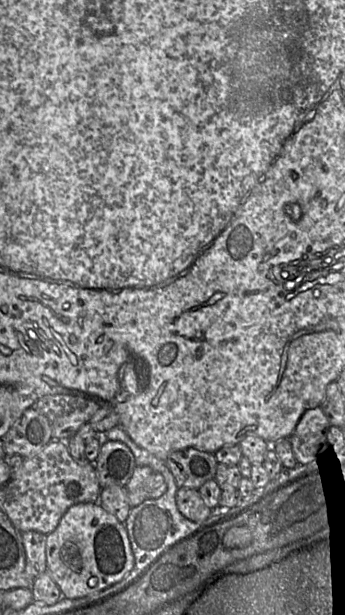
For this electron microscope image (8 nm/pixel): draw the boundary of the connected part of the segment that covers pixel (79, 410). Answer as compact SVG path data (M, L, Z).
M51 394L38 398L32 407L50 421L52 440L64 441L89 422L100 403L90 397Z

